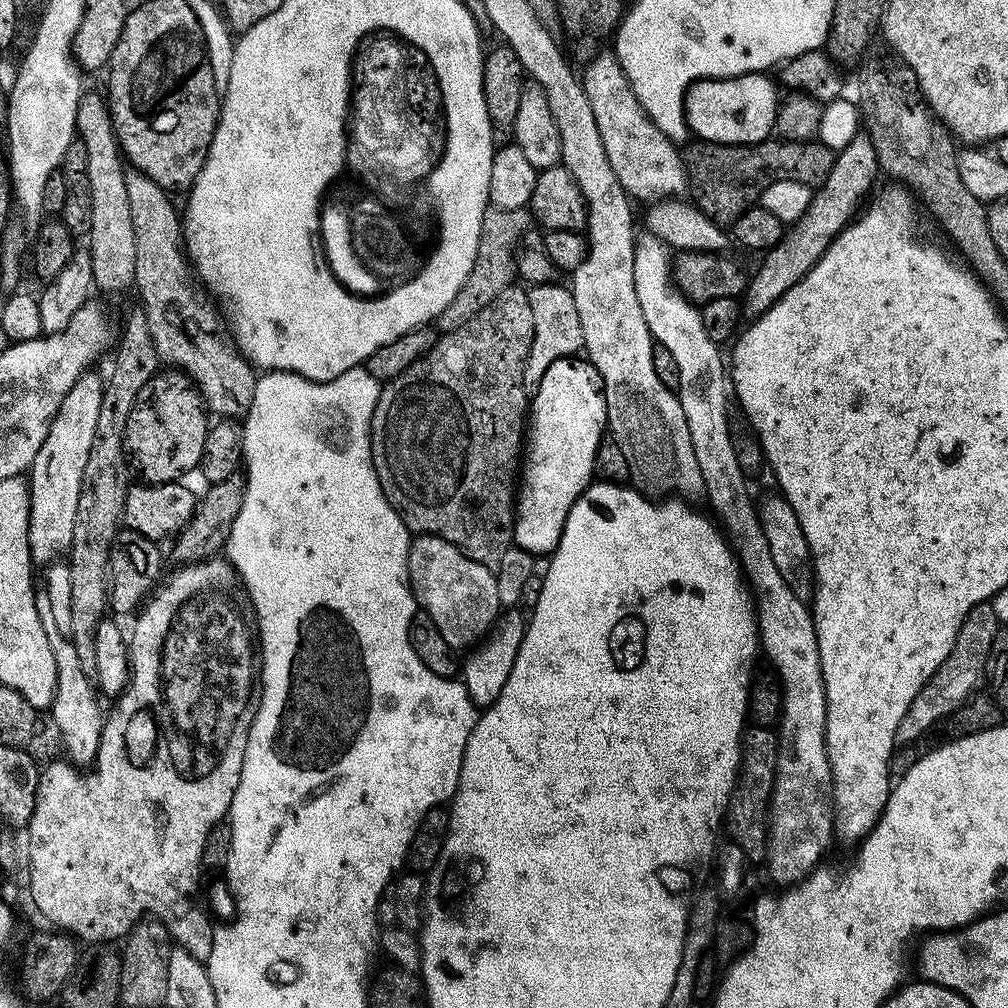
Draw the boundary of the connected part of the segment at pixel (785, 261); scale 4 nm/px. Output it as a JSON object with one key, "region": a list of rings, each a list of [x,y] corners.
{"region":[[[857,134],[845,148],[835,153],[830,172],[819,188],[813,191],[810,206],[806,206],[806,214],[787,225],[782,239],[763,253],[761,260],[764,261],[757,266],[753,276],[751,273],[742,293],[742,312],[745,317],[755,318],[770,310],[782,298],[782,294],[786,294],[786,290],[794,287],[819,262],[836,235],[847,228],[857,215],[856,206],[866,192],[873,191],[872,183],[879,172],[880,163],[874,154],[872,137],[867,134]]]}

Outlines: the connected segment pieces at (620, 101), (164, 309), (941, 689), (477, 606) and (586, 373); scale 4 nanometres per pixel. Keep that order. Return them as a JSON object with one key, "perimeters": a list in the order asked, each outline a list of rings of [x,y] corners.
{"perimeters":[[[[601,51],[594,59],[587,61],[588,68],[582,72],[582,87],[590,102],[606,158],[618,178],[621,188],[629,197],[637,196],[647,202],[663,202],[676,198],[687,189],[684,162],[678,155],[673,141],[662,138],[651,120],[645,116],[633,94],[628,89],[628,80],[620,69],[611,51]]],[[[125,171],[124,182],[136,243],[134,288],[140,291],[138,308],[144,313],[156,353],[165,365],[175,366],[192,379],[196,391],[204,399],[205,409],[213,417],[247,416],[250,402],[254,402],[257,373],[253,365],[241,356],[240,349],[222,324],[220,329],[208,305],[205,289],[194,279],[193,269],[186,261],[182,247],[182,220],[177,208],[175,210],[168,201],[171,200],[169,193],[146,178],[146,174]]],[[[991,603],[979,604],[970,610],[970,614],[962,622],[958,634],[954,638],[954,646],[942,662],[942,666],[929,680],[922,690],[910,702],[906,714],[902,714],[902,722],[898,722],[895,743],[897,745],[914,745],[916,740],[931,733],[936,723],[952,715],[969,696],[977,691],[976,683],[981,683],[985,675],[985,664],[992,650],[992,643],[998,629],[998,621]]],[[[420,534],[409,543],[407,581],[423,615],[432,619],[438,634],[453,650],[471,649],[488,634],[502,612],[495,571],[489,565],[474,562],[437,536]]],[[[584,358],[554,362],[546,374],[542,374],[542,382],[535,385],[534,392],[536,397],[531,397],[530,419],[526,424],[526,451],[522,456],[522,475],[518,480],[518,507],[514,512],[512,538],[515,547],[540,558],[555,552],[562,538],[568,512],[578,497],[588,489],[588,485],[593,483],[594,458],[606,432],[608,415],[600,376]]]]}

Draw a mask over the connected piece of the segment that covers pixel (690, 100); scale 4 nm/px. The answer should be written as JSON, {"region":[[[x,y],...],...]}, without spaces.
{"region":[[[747,72],[744,76],[734,76],[726,80],[698,80],[696,83],[690,85],[688,91],[684,93],[684,122],[689,133],[701,141],[707,141],[713,144],[753,145],[767,141],[773,135],[776,127],[778,95],[776,96],[777,85],[775,83],[772,85],[766,77],[767,75],[764,72]]]}

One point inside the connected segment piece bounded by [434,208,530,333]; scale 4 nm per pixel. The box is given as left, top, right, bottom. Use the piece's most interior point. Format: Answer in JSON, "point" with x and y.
{"point":[493,272]}

